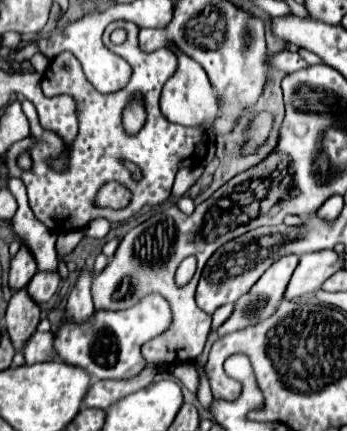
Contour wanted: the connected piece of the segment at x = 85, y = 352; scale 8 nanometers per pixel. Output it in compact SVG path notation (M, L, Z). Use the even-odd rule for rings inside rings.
M153 292L123 312L95 312L95 316L91 316L85 324L69 324L65 320L55 336L55 348L63 362L83 368L91 378L129 380L145 368L141 346L147 340L167 332L171 322L173 314L169 302L161 294Z

